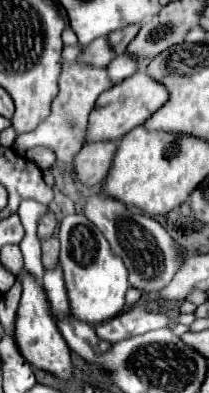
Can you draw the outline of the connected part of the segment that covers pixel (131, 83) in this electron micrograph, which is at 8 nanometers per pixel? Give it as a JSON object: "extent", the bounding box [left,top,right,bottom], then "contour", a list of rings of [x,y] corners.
{"extent":[87,70,167,144],"contour":[[[143,70],[135,72],[133,76],[125,78],[123,82],[111,86],[105,90],[97,102],[95,108],[89,116],[89,126],[87,126],[87,144],[91,142],[107,142],[107,140],[121,140],[129,130],[145,122],[155,110],[159,110],[167,102],[167,90],[165,86],[159,86],[159,82],[153,82],[153,78],[147,78]]]}

